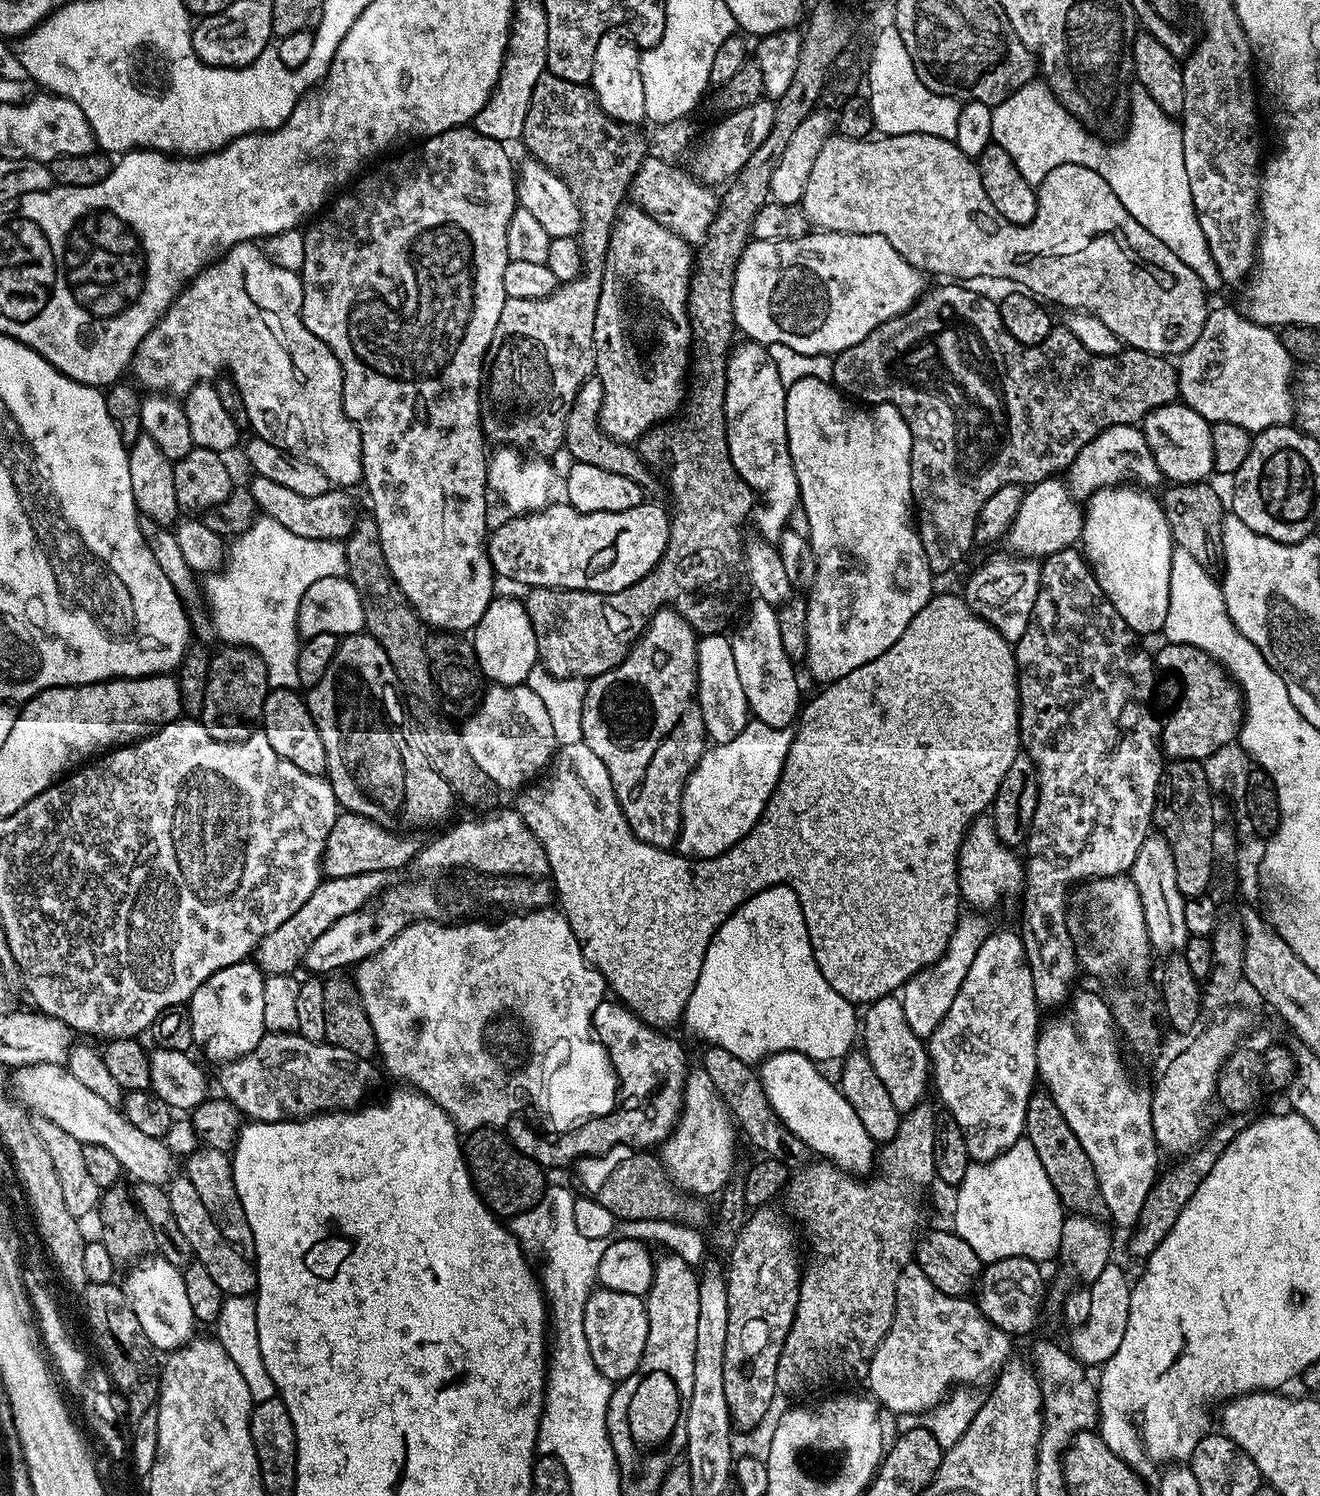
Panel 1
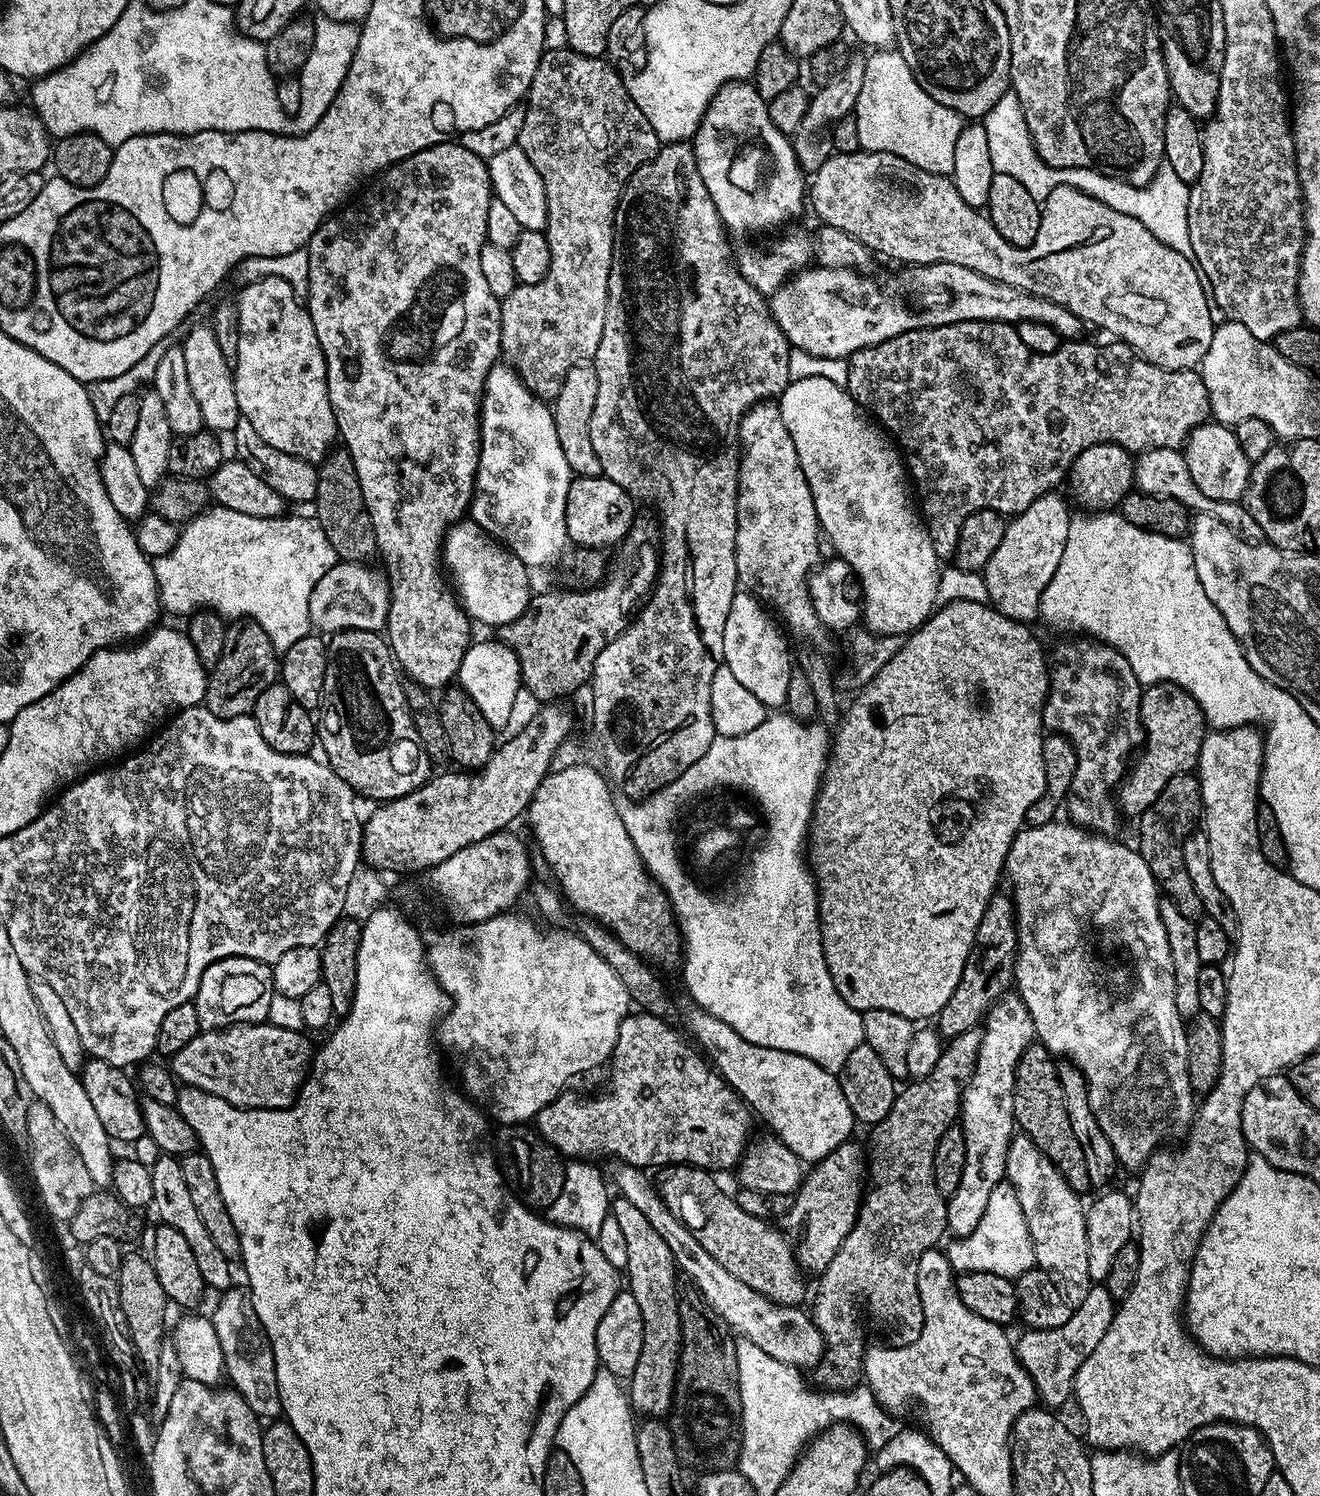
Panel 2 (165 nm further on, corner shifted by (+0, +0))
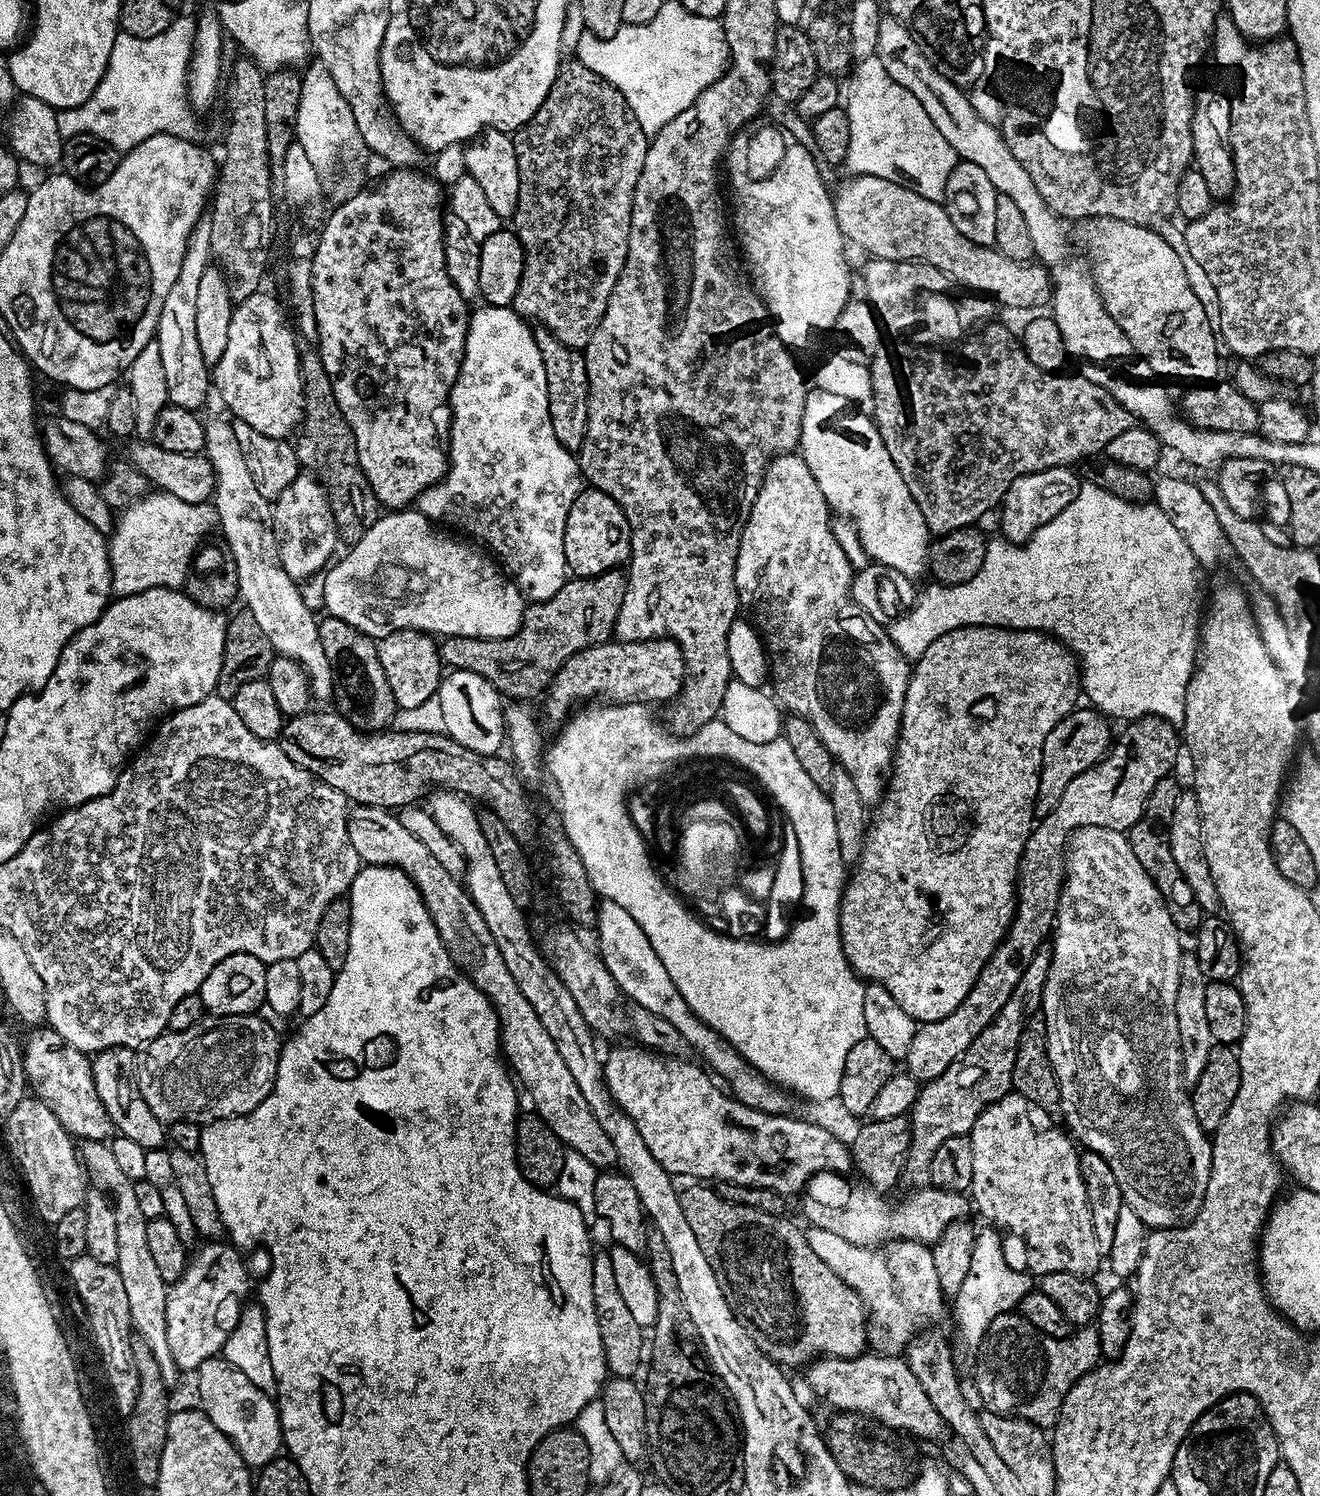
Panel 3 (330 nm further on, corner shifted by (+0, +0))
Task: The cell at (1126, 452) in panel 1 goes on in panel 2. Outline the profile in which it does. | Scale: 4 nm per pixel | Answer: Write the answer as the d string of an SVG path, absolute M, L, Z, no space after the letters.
M1150 448L1139 453L1135 457L1134 463L1136 465L1135 487L1147 496L1174 498L1185 504L1193 513L1214 514L1214 518L1218 518L1226 526L1235 528L1244 539L1258 540L1263 537L1261 527L1258 526L1243 503L1222 502L1218 498L1206 498L1206 494L1202 494L1202 490L1198 490L1198 485L1190 476L1190 466L1186 466L1186 458L1180 448Z

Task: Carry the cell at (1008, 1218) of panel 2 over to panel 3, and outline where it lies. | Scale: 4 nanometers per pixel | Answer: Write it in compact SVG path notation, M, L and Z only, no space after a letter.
M981 1227L976 1233L970 1271L954 1297L956 1332L960 1335L960 1344L964 1348L979 1349L983 1345L985 1334L988 1333L990 1322L994 1322L994 1318L1003 1316L1006 1312L1013 1311L1019 1305L1020 1299L1034 1288L1033 1277L1027 1271L1019 1272L1008 1265L1008 1260L1004 1257L1004 1244L1000 1241L1001 1233L995 1227L984 1227L988 1228Z

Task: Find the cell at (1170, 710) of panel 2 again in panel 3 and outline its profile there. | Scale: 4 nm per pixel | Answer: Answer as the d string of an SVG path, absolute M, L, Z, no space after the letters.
M1144 716L1140 720L1133 720L1123 725L1124 733L1115 737L1114 743L1108 750L1107 756L1094 765L1090 770L1078 774L1062 790L1062 798L1050 814L1039 817L1035 821L1034 827L1028 833L1028 841L1024 847L1024 853L1020 859L1020 871L1016 877L1016 913L1012 916L1012 925L1008 932L1000 939L1000 945L990 954L990 958L984 964L984 968L978 974L974 986L970 986L970 994L946 1018L938 1018L929 1024L921 1023L914 1034L914 1042L910 1042L910 1050L904 1056L903 1063L906 1065L906 1071L918 1082L927 1082L938 1078L942 1070L946 1070L990 1026L994 1014L1006 1006L1010 994L1014 994L1014 986L1026 974L1026 966L1030 966L1030 958L1049 939L1056 922L1056 911L1060 901L1060 891L1064 885L1064 861L1066 859L1066 838L1079 828L1086 826L1102 826L1115 832L1127 833L1129 828L1142 818L1142 810L1146 806L1146 798L1150 798L1150 790L1162 782L1173 771L1172 767L1176 764L1180 752L1182 756L1182 736L1178 731L1177 725L1166 722L1160 716Z

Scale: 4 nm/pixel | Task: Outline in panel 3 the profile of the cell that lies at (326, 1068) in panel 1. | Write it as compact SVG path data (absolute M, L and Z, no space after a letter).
M208 1014L194 1026L190 1026L190 1030L182 1030L181 1032L165 1030L159 1036L156 1036L143 1045L142 1051L136 1057L138 1090L142 1090L142 1098L146 1102L146 1106L150 1106L150 1110L154 1110L154 1114L159 1120L164 1121L165 1125L185 1120L191 1124L203 1126L205 1124L213 1124L216 1120L225 1120L231 1116L245 1116L250 1110L254 1110L254 1106L258 1106L267 1098L274 1086L282 1047L282 1036L280 1035L281 1033L277 1029L270 1027L258 1014L249 1014L246 1016L214 1016Z

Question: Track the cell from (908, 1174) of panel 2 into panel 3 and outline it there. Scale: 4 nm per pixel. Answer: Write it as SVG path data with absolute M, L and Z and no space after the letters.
M1041 946L1034 958L1030 958L1030 966L1026 966L1026 974L1022 974L1018 986L1014 986L1014 994L1010 994L1006 1006L994 1014L990 1026L986 1026L986 1030L966 1046L959 1060L921 1087L910 1113L912 1137L904 1163L903 1179L909 1180L910 1185L927 1185L928 1167L934 1158L934 1150L938 1150L946 1138L971 1133L974 1122L984 1110L1013 1091L1012 1071L1020 1035L1025 1020L1041 1007L1051 961L1051 947Z

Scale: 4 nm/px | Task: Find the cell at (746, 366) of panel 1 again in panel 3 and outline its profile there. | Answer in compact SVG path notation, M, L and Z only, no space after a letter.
M795 451L784 455L775 456L769 461L765 470L764 481L758 490L757 498L754 500L753 509L746 518L745 526L741 530L741 542L738 546L738 558L736 559L736 575L734 577L734 591L740 599L741 609L746 613L747 619L755 624L756 631L760 633L764 641L764 650L768 654L770 665L770 684L776 687L774 696L777 701L793 716L800 716L822 738L822 746L830 750L832 759L839 767L854 778L854 786L858 794L862 794L862 802L866 806L872 806L883 797L886 791L886 781L892 771L892 757L896 751L896 742L900 738L900 719L902 718L902 706L906 698L906 686L910 675L910 661L903 656L894 646L894 642L888 636L888 628L883 624L874 622L874 618L867 616L856 603L852 601L852 577L854 567L848 561L844 548L840 545L838 537L832 533L832 524L828 521L830 509L822 490L818 490L818 482L814 474L810 474L810 466L806 466L803 456Z

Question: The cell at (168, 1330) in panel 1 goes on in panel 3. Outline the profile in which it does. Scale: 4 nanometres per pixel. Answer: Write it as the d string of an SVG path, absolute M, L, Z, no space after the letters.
M211 1356L206 1362L202 1362L202 1366L194 1373L194 1379L196 1388L200 1391L199 1407L208 1415L208 1420L214 1422L214 1426L218 1426L218 1430L222 1430L222 1434L226 1434L226 1438L234 1442L234 1446L240 1451L249 1468L259 1470L281 1455L280 1414L275 1399L269 1393L258 1390L258 1386L254 1386L254 1382L250 1382L250 1378L242 1374L242 1370L234 1370L234 1366L230 1366L220 1356Z

